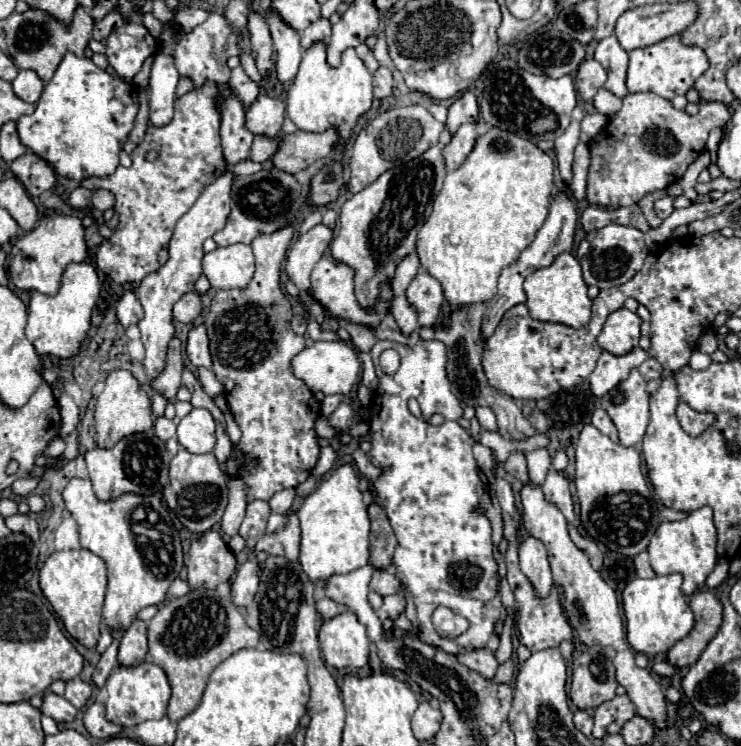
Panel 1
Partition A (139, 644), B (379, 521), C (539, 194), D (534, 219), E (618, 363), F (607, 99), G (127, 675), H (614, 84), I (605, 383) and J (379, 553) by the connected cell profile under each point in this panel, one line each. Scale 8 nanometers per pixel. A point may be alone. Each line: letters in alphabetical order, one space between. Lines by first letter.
A
B J
C D
E I
F
G
H

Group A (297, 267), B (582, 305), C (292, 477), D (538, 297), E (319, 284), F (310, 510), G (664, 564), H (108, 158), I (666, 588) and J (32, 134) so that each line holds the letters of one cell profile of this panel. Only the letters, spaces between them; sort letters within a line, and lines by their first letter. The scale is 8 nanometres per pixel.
A
B D
C
E
F
G
H J
I

